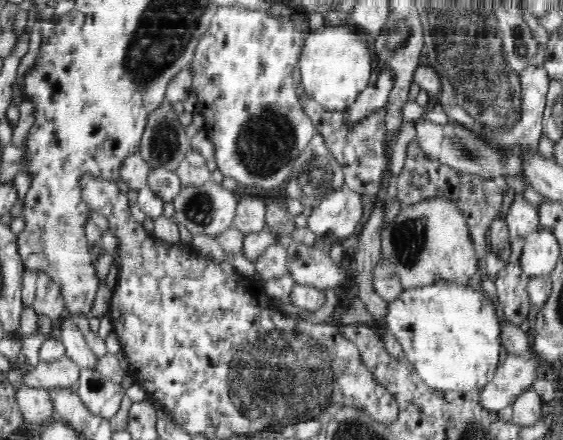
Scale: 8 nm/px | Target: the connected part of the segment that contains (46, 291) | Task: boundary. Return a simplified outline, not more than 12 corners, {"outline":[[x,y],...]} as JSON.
{"outline":[[37,274],[32,307],[54,322],[66,312],[58,286]]}

